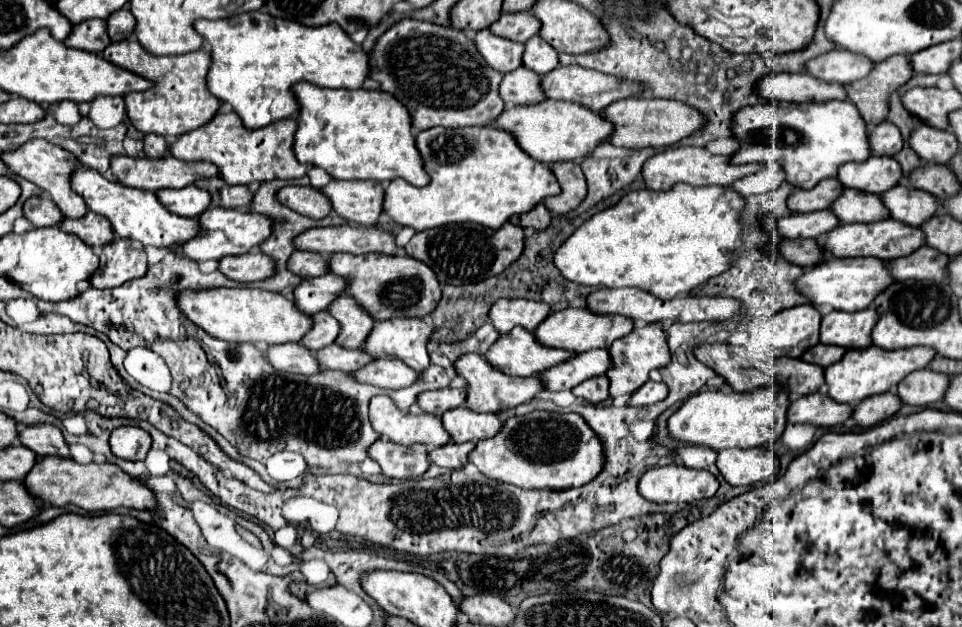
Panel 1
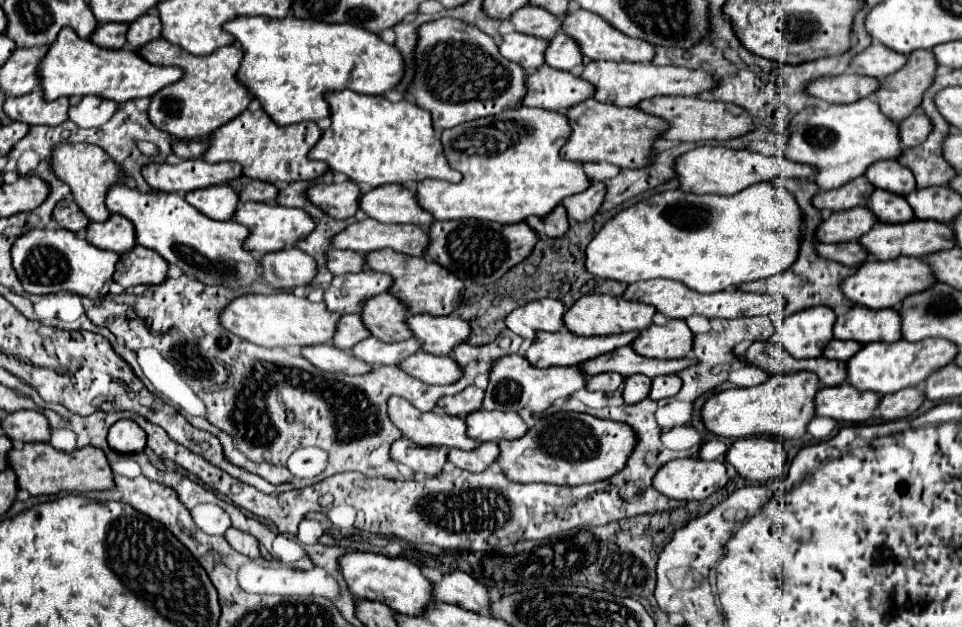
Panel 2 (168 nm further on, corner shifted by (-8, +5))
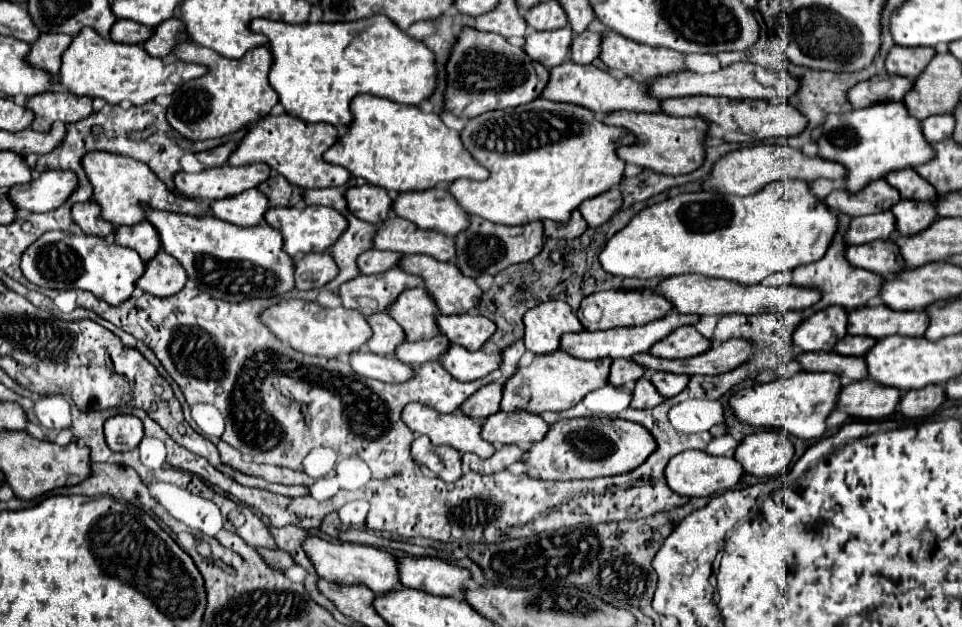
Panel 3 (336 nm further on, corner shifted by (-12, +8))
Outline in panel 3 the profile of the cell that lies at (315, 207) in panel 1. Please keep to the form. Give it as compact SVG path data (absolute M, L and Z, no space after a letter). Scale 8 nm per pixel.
M372 184L352 186L344 192L344 198L346 198L348 210L354 216L372 224L380 224L388 216L390 204L392 204L392 198L386 194L386 190Z

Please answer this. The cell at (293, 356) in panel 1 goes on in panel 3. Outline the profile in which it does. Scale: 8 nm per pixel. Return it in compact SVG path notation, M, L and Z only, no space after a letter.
M368 350L352 352L348 354L348 364L354 368L354 372L360 372L360 376L376 378L382 382L406 382L412 378L412 366L402 364L396 358L388 356L376 356Z

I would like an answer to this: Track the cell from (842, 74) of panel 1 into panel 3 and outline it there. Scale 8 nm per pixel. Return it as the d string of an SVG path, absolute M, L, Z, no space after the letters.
M892 46L886 56L886 72L898 74L904 78L916 78L934 56L934 48L900 48Z

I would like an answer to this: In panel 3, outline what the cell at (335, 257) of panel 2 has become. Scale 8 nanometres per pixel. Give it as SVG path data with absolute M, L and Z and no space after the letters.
M368 250L368 252L362 252L358 256L356 264L358 264L362 274L378 274L378 272L386 272L386 270L394 268L400 258L402 258L402 254L398 254L398 252Z

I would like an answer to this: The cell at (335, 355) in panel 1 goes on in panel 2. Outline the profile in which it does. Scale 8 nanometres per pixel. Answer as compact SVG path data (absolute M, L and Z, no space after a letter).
M372 337L360 343L360 347L354 347L350 353L360 359L366 359L366 363L372 363L374 367L380 367L380 365L398 365L406 357L418 353L420 349L422 343L416 339L408 339L400 343L384 343Z

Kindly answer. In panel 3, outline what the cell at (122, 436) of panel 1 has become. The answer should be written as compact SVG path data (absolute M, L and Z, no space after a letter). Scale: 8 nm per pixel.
M118 414L104 424L106 444L116 452L126 452L138 448L140 440L144 438L142 422L130 414Z

